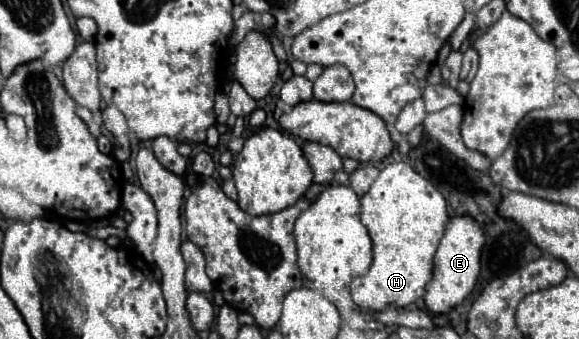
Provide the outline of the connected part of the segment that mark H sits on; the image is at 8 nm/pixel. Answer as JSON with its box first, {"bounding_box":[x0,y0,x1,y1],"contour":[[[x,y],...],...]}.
{"bounding_box":[351,163,447,311],"contour":[[[407,163],[387,165],[379,177],[373,181],[365,197],[361,197],[361,223],[367,227],[373,241],[373,263],[365,277],[355,277],[351,283],[353,301],[367,311],[383,311],[389,307],[407,307],[425,295],[425,283],[433,273],[433,257],[437,253],[439,241],[447,229],[447,205],[443,195],[415,173]]]}

